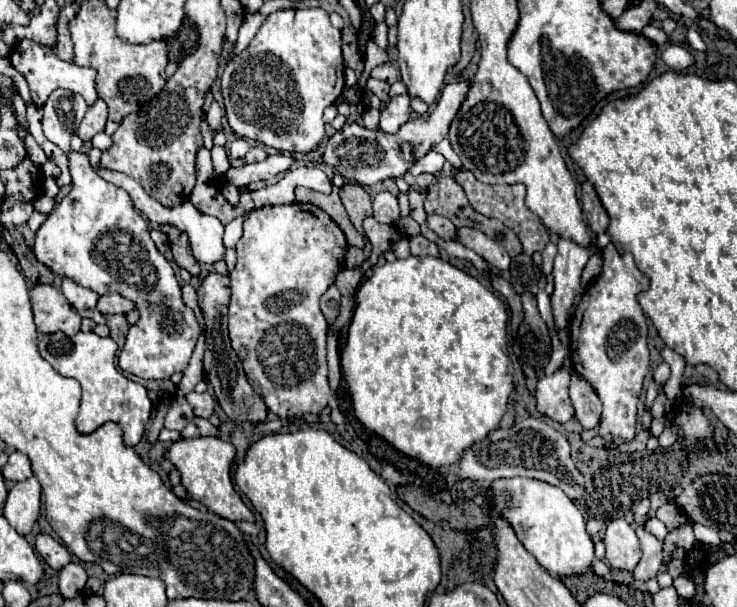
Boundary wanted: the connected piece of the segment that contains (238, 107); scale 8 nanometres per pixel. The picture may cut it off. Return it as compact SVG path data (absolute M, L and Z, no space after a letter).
M288 9L268 15L250 45L228 61L222 73L224 107L232 131L238 137L248 141L256 139L282 153L314 151L326 135L322 113L328 105L336 103L344 89L344 59L340 43L340 31L332 27L324 9Z

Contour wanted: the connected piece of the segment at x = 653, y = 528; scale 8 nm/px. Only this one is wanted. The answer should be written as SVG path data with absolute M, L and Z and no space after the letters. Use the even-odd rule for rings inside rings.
M650 517L650 519L648 519L648 523L644 525L644 529L646 529L648 533L652 533L654 537L658 537L660 541L664 541L664 537L668 535L668 531L666 531L664 523L662 523L662 521L658 521L656 517Z

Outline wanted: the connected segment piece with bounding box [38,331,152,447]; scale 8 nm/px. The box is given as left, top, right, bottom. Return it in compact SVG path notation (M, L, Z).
M78 331L74 337L64 333L44 335L38 343L42 359L46 359L60 375L72 377L82 385L82 401L80 413L76 417L76 429L82 435L94 433L108 421L114 421L122 427L126 447L134 447L142 437L146 423L152 413L152 401L146 395L146 387L126 379L116 367L116 351L118 345L112 337L98 337L96 333Z

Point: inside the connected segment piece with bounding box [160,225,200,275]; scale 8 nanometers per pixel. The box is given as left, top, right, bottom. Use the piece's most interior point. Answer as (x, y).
(178, 239)

